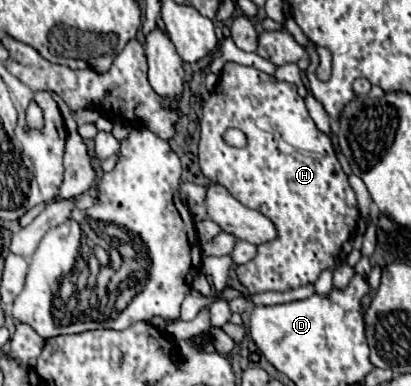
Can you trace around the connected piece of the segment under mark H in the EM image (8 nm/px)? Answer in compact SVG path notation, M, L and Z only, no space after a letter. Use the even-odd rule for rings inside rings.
M233 62L225 64L219 84L201 108L201 172L211 182L225 186L243 206L265 214L277 228L273 242L259 244L257 256L235 268L239 282L249 294L287 292L315 284L323 270L335 266L343 244L357 234L357 198L335 152L322 157L306 150L295 152L295 148L271 128L267 116L291 116L287 112L293 112L293 116L309 116L295 84L281 84L261 70ZM263 116L265 119L257 124L257 118ZM227 128L243 130L247 146L233 148L225 144L223 132Z

